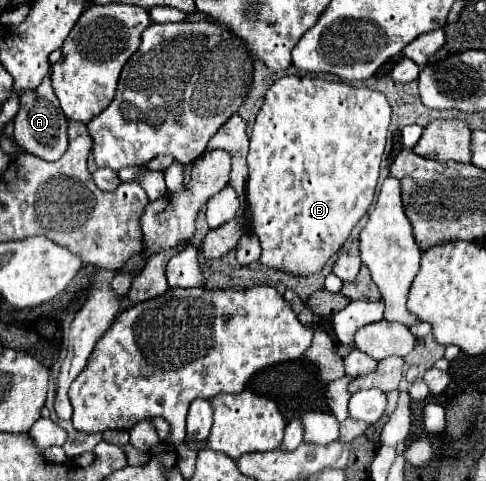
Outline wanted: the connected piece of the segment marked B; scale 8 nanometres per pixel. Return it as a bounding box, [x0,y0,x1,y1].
[245,76,391,276]

